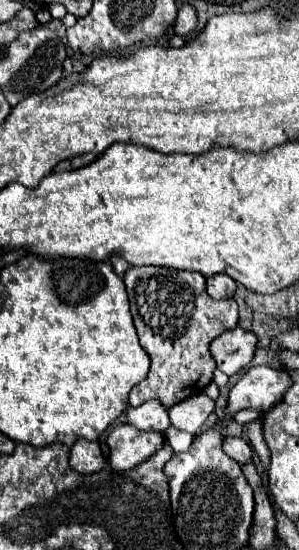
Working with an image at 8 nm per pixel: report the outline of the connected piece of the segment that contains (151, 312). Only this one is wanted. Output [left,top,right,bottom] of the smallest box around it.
[123,266,237,408]

